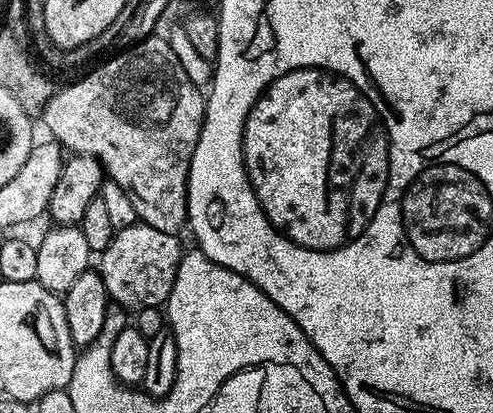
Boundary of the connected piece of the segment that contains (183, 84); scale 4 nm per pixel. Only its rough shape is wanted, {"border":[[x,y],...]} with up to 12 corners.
{"border":[[164,36],[45,104],[138,218],[180,234],[205,122]]}

